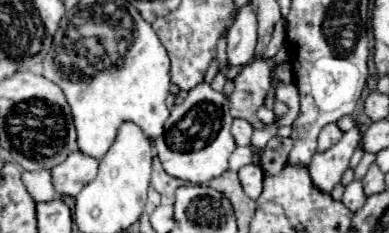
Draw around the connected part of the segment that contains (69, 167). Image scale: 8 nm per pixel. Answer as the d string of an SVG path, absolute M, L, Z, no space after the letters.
M74 150L62 164L52 168L52 184L58 194L76 196L90 180L96 178L98 158L88 158Z

